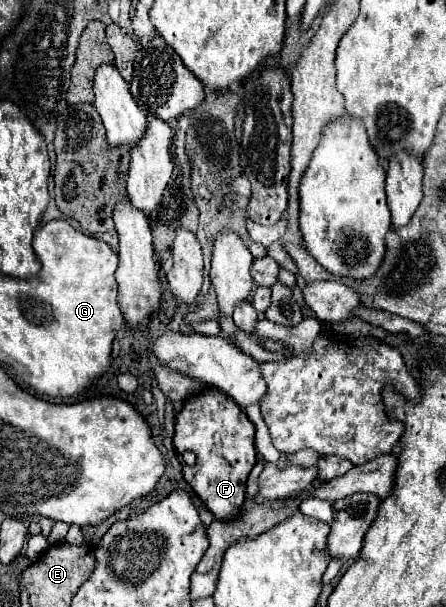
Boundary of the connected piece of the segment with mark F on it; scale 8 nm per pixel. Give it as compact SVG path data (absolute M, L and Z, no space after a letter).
M214 388L188 398L176 416L174 448L182 462L184 480L216 520L234 518L236 512L242 512L246 502L246 480L256 464L256 446L254 424L236 402L230 402L230 398Z

